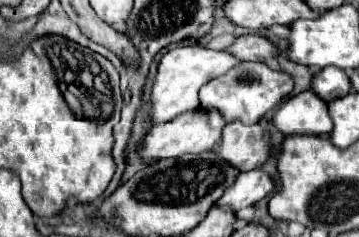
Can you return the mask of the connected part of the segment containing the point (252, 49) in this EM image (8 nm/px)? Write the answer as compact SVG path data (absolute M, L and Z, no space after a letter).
M260 35L236 37L236 41L228 45L224 51L234 55L240 61L262 61L264 57L276 55L276 47L266 37L260 37Z

